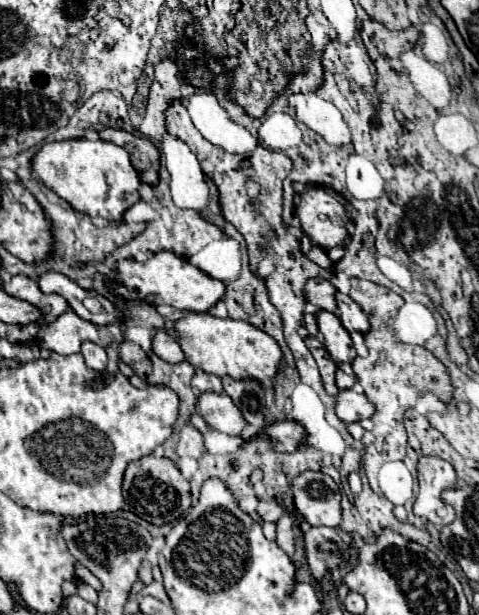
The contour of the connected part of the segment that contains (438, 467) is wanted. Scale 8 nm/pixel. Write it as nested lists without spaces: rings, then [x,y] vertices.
[[[421,456],[417,462],[417,472],[419,496],[415,500],[413,514],[439,526],[451,524],[455,520],[455,510],[441,500],[441,492],[445,488],[459,488],[455,468],[439,456]]]

